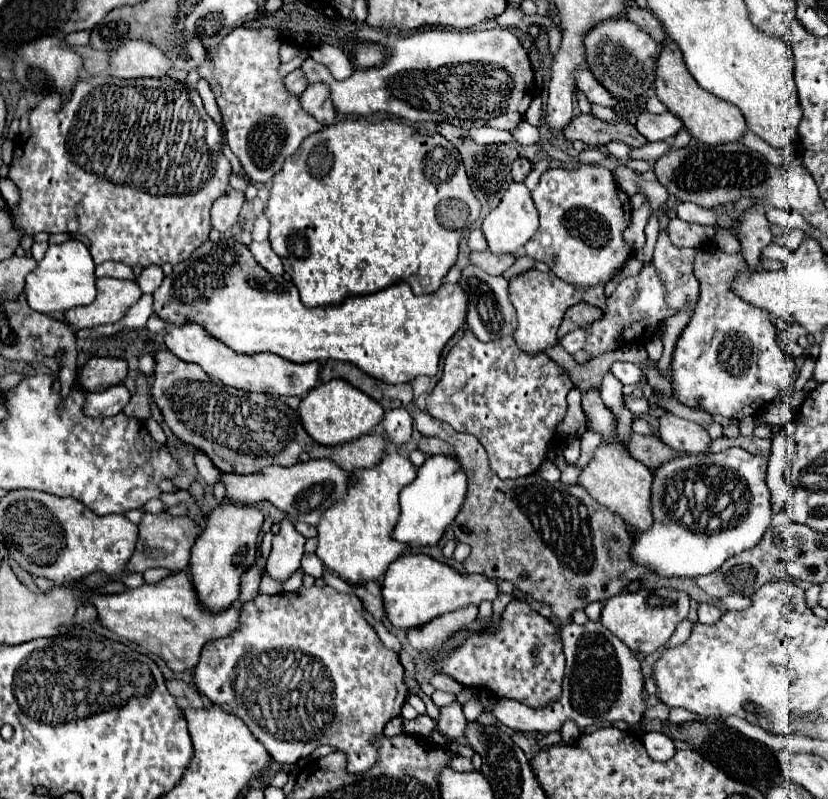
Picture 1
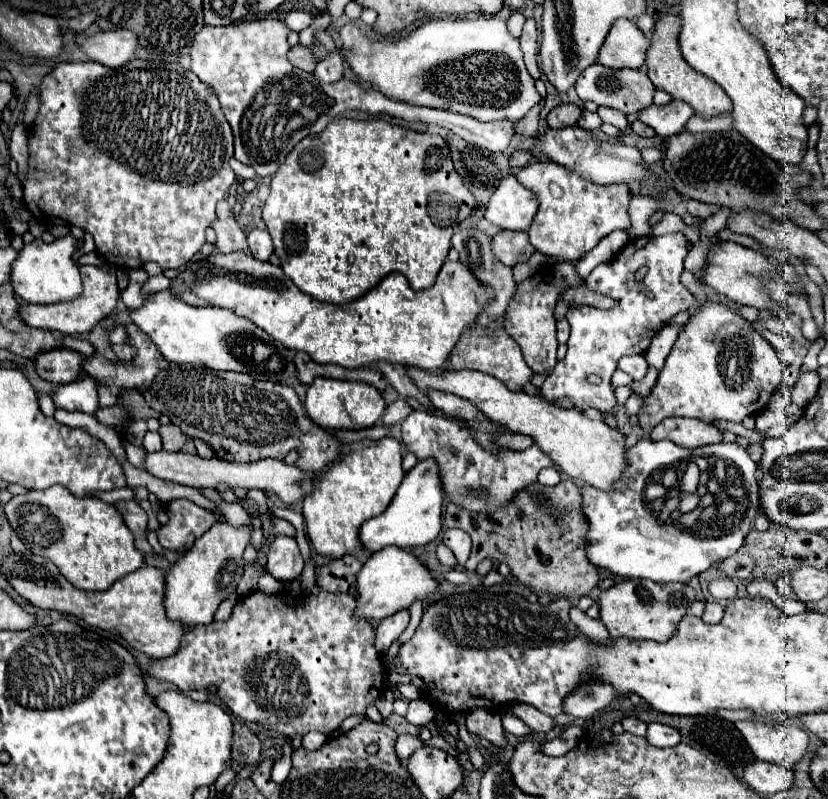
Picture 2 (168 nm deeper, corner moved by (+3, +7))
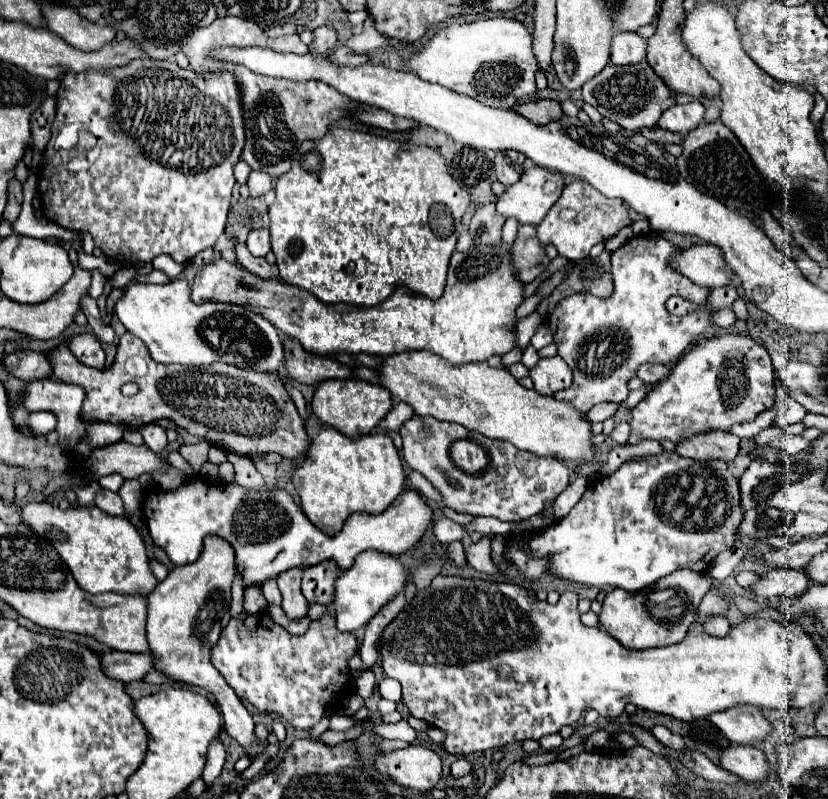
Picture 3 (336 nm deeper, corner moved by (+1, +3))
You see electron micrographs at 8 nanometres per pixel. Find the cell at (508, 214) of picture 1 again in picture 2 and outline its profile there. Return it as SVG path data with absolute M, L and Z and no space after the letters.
M510 174L500 182L496 192L492 194L484 218L498 226L500 230L522 232L534 220L536 210L538 210L536 196L528 188L524 188L516 180L516 176Z

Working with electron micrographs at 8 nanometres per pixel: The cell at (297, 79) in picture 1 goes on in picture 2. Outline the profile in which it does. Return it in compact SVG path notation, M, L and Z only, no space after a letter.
M296 44L294 48L290 48L288 52L288 60L298 66L300 70L312 72L316 66L316 56L314 56L314 46L312 48L302 48L300 44Z

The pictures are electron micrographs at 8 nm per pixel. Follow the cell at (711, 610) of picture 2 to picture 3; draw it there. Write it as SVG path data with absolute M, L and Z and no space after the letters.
M714 616L704 624L704 632L710 636L726 636L730 630L730 624L724 616Z

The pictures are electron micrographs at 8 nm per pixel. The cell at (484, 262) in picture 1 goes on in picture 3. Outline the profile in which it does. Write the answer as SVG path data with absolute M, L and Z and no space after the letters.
M520 226L518 238L512 244L512 258L518 268L518 278L524 284L530 284L544 274L550 258L546 256L546 250L538 240L534 226Z

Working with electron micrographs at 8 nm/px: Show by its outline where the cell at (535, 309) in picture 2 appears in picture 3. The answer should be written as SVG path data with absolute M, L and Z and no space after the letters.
M560 356L538 360L538 364L530 370L530 378L534 382L534 390L542 396L552 396L572 384L572 372Z

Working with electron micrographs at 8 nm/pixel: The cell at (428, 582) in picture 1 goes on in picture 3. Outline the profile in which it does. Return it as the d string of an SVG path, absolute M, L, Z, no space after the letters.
M362 552L358 554L358 560L344 570L336 584L334 584L334 600L330 610L336 618L336 628L340 632L354 632L368 624L368 620L386 604L390 602L400 590L404 590L408 578L408 568L402 566L394 556L382 554L382 552Z

